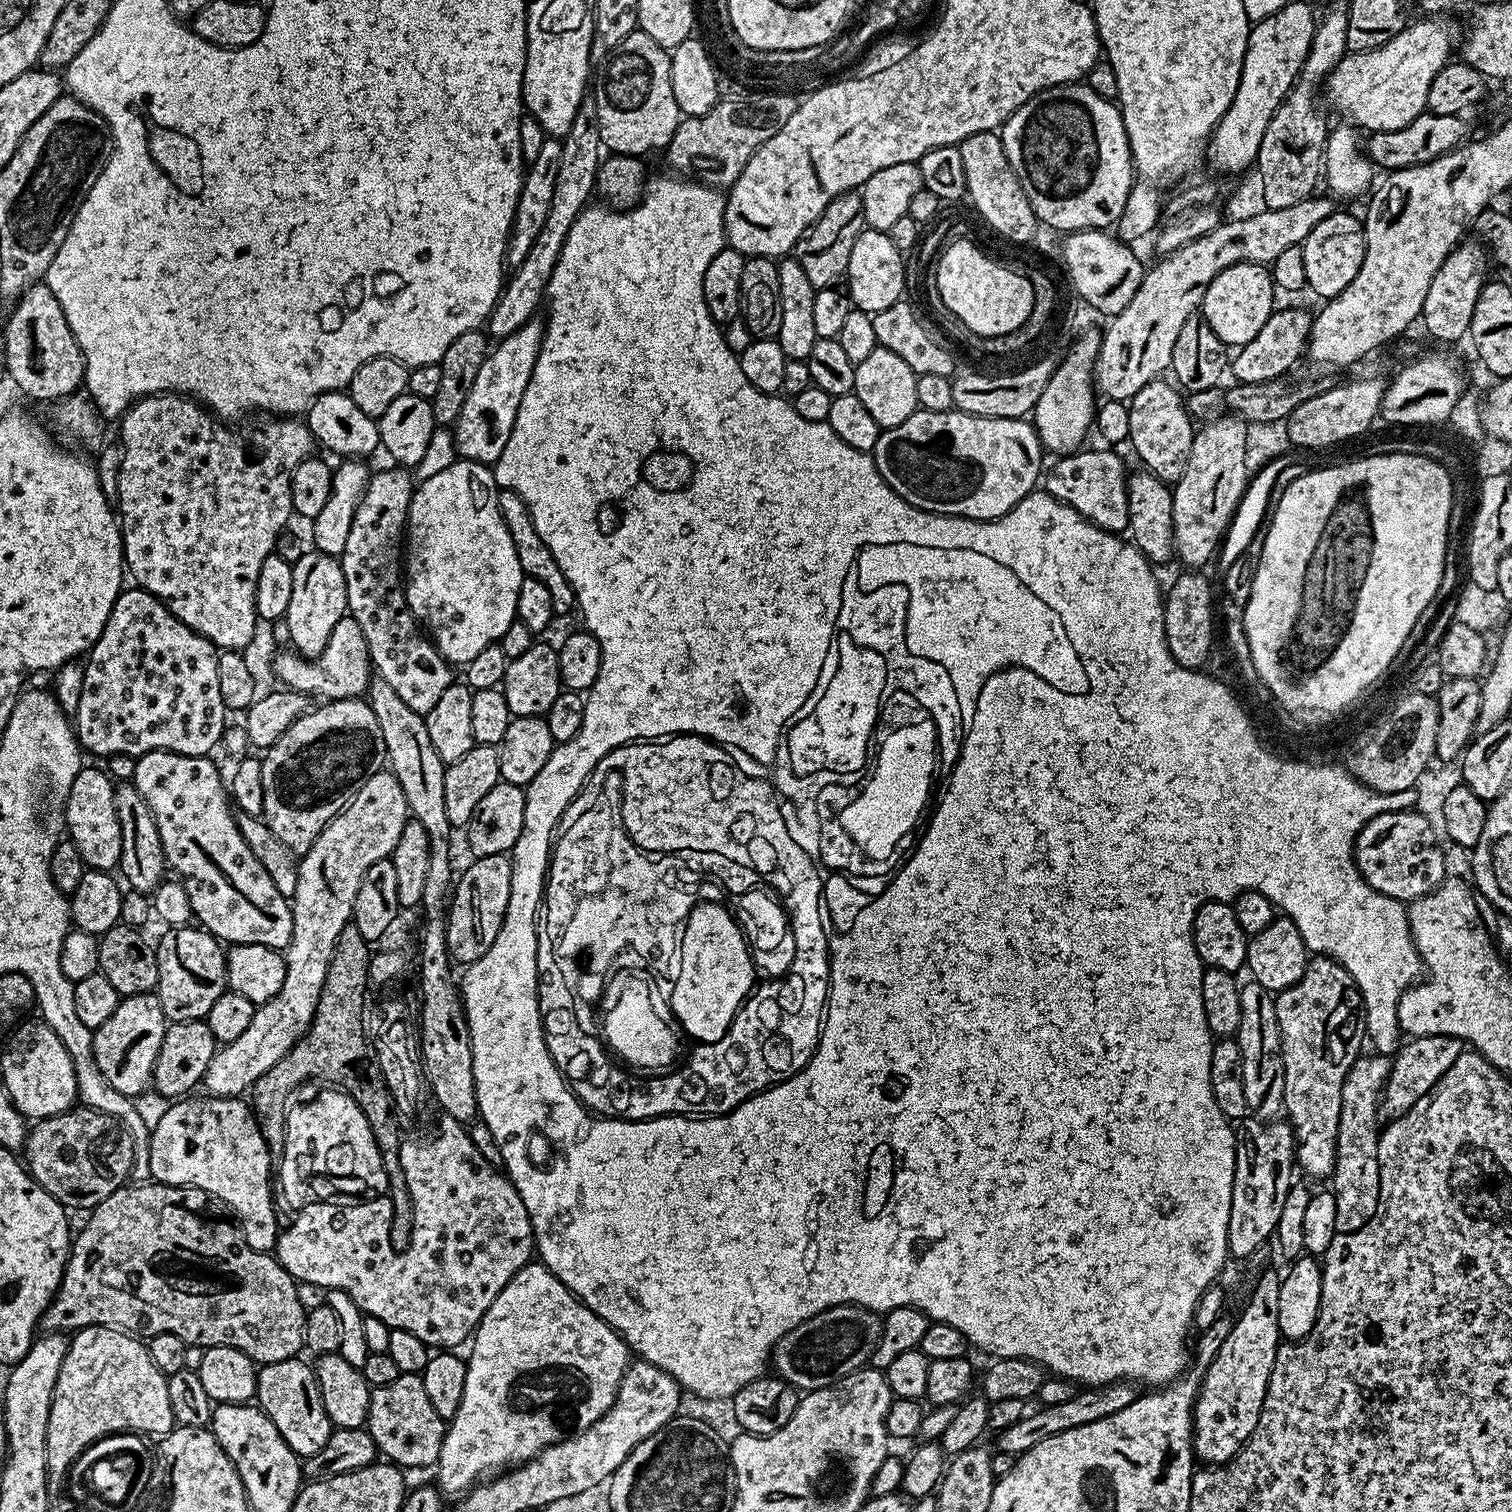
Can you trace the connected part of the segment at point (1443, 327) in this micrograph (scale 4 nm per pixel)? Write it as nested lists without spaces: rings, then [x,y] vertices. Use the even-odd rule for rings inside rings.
[[[1461,242],[1453,248],[1446,262],[1438,266],[1438,274],[1434,274],[1434,282],[1430,282],[1430,290],[1426,290],[1422,325],[1436,340],[1460,340],[1463,336],[1465,339],[1472,326],[1474,306],[1486,283],[1484,275],[1490,269],[1490,259],[1483,243],[1468,243]]]

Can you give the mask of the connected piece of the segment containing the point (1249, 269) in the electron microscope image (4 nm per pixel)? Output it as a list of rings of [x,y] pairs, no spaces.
[[[1235,264],[1222,270],[1222,274],[1210,282],[1204,295],[1202,315],[1225,346],[1239,346],[1250,342],[1250,338],[1254,338],[1271,318],[1274,311],[1272,292],[1272,274],[1265,265]]]

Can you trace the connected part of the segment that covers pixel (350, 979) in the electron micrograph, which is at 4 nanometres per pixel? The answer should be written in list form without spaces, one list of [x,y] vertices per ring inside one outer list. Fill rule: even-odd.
[[[351,922],[345,926],[342,934],[338,934],[336,952],[326,970],[326,982],[318,998],[312,1025],[277,1064],[270,1066],[270,1070],[266,1070],[262,1078],[252,1083],[250,1107],[253,1116],[256,1117],[256,1125],[260,1127],[260,1133],[268,1147],[268,1155],[280,1158],[284,1155],[284,1126],[290,1107],[288,1095],[295,1088],[302,1087],[307,1080],[325,1080],[323,1082],[325,1085],[344,1092],[360,1107],[362,1114],[368,1117],[368,1125],[380,1151],[382,1166],[388,1175],[387,1195],[391,1197],[393,1212],[398,1216],[402,1214],[402,1208],[404,1213],[411,1213],[412,1199],[410,1190],[406,1186],[406,1174],[402,1170],[400,1157],[402,1143],[400,1121],[402,1120],[393,1101],[393,1093],[390,1088],[388,1090],[386,1082],[388,1080],[380,1071],[377,1057],[366,1035],[364,995],[369,995],[370,992],[368,963],[373,957],[373,953],[368,952],[368,948],[370,948],[370,941],[362,938],[362,934],[358,934],[355,924]]]

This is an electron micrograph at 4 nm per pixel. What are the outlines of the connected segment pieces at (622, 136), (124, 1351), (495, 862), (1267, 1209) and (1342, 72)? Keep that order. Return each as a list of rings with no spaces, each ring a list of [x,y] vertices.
[[[637,30],[630,33],[629,36],[626,37],[610,55],[608,55],[607,60],[603,61],[601,68],[604,69],[600,72],[600,81],[598,81],[597,84],[595,81],[594,84],[596,113],[598,114],[598,130],[600,131],[601,145],[603,145],[609,153],[622,156],[634,156],[637,158],[644,158],[644,155],[646,155],[647,152],[656,152],[659,148],[660,151],[667,149],[669,142],[674,138],[674,130],[678,130],[678,126],[682,119],[682,113],[678,106],[678,102],[674,98],[674,90],[672,89],[672,57],[669,49],[658,46],[658,42],[654,42],[654,38],[650,38],[646,33]]]
[[[102,1326],[81,1328],[75,1333],[69,1339],[66,1362],[62,1362],[50,1406],[46,1434],[49,1497],[65,1495],[72,1463],[105,1436],[153,1432],[156,1438],[162,1438],[171,1432],[174,1419],[167,1384],[168,1377],[154,1366],[143,1339]]]
[[[511,855],[478,856],[471,862],[473,864],[461,876],[459,873],[455,881],[454,891],[450,897],[448,929],[446,930],[448,955],[461,966],[474,963],[486,954],[486,950],[490,950],[490,946],[494,946],[494,938],[498,938],[502,930],[512,885]]]
[[[1248,1118],[1239,1125],[1236,1132],[1234,1198],[1230,1202],[1229,1257],[1246,1258],[1258,1246],[1275,1237],[1282,1206],[1294,1183],[1292,1168],[1294,1172],[1296,1167],[1296,1135],[1290,1123],[1280,1118],[1267,1122]]]
[[[1420,18],[1417,24],[1409,23],[1398,35],[1390,38],[1382,46],[1369,52],[1348,52],[1334,66],[1326,81],[1326,100],[1332,103],[1336,112],[1345,116],[1345,121],[1351,122],[1357,129],[1368,128],[1369,133],[1382,130],[1398,130],[1414,118],[1423,116],[1428,106],[1428,91],[1430,82],[1434,82],[1434,74],[1442,70],[1442,66],[1449,63],[1452,52],[1452,36],[1440,18]]]

